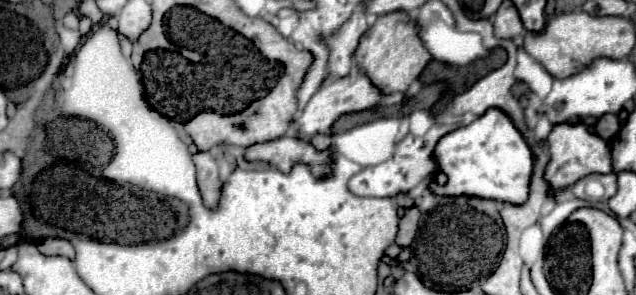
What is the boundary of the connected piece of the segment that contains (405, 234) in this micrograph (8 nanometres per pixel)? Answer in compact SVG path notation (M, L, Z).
M409 207L405 211L405 215L399 221L399 235L395 241L399 247L409 247L413 243L419 229L419 219L421 219L421 211L417 207Z

